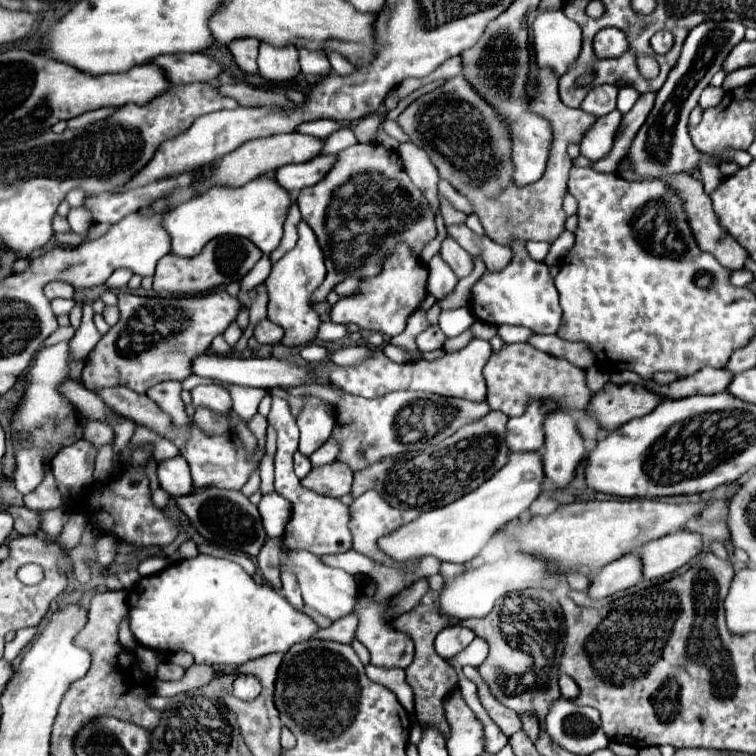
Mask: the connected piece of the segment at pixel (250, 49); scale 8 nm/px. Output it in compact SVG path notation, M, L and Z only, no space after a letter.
M238 38L238 40L232 40L228 44L232 56L236 58L238 66L244 70L244 72L258 72L258 66L256 66L256 58L258 58L258 46L260 42L254 40L254 38Z

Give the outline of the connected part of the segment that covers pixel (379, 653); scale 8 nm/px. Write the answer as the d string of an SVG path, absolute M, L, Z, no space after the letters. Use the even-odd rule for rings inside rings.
M370 582L370 584L366 584L366 586L360 588L358 606L354 608L358 612L358 618L360 618L358 628L356 628L356 638L370 650L374 666L382 666L382 668L408 666L412 662L412 658L414 658L414 644L412 644L410 636L392 630L390 624L384 620L384 608L386 608L386 604L374 604L372 602L374 590L376 590L374 582Z

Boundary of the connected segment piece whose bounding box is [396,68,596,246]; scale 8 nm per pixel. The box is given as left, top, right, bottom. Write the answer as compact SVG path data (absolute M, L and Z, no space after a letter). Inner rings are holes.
M542 68L540 92L532 100L532 112L550 120L554 142L544 176L524 188L510 186L510 136L504 122L496 118L492 106L482 102L482 98L478 98L478 94L466 86L462 76L454 76L436 90L420 96L396 120L410 142L430 156L430 162L436 166L440 178L446 178L472 202L474 214L480 218L486 236L504 246L512 240L544 240L552 244L564 232L566 214L562 210L562 200L566 194L568 172L572 168L572 160L566 156L566 148L570 144L580 144L582 136L596 122L594 114L562 104L558 96L558 78L554 70L548 68Z

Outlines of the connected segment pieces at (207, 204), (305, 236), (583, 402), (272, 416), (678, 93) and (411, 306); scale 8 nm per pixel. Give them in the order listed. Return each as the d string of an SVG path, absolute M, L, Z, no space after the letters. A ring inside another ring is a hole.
M272 176L256 178L238 190L210 190L210 194L200 194L190 202L164 214L162 226L170 234L170 254L192 258L202 252L202 248L216 236L232 234L254 242L266 256L270 256L282 240L282 224L290 208L290 194L280 190Z
M306 222L298 224L298 234L300 234L298 244L272 266L272 272L264 282L266 290L268 290L268 298L270 298L268 320L272 320L274 324L284 328L284 338L280 340L280 344L284 344L284 346L302 346L302 344L314 342L318 328L322 324L320 314L314 310L312 294L326 278L324 256L316 242L314 232L310 230L310 226Z
M506 344L498 354L492 354L488 364L484 366L484 378L486 378L486 384L488 384L486 402L490 404L492 410L500 410L506 416L522 416L528 402L538 400L538 398L552 398L566 410L568 408L586 408L590 398L592 398L592 392L586 386L586 378L584 378L582 368L570 366L570 362L566 362L562 358L554 358L550 354L534 350L530 344Z
M272 396L272 410L268 414L268 422L272 422L276 426L278 432L278 450L276 450L276 470L274 470L274 490L284 496L286 500L290 500L292 504L292 516L290 522L286 524L286 532L284 532L284 544L290 550L306 550L312 554L338 554L338 552L346 552L352 548L352 534L350 534L350 506L342 504L338 498L330 498L324 494L316 494L314 490L306 490L298 476L294 474L294 466L292 466L292 456L298 450L298 426L296 426L296 418L290 412L290 406L286 400Z
M706 20L688 34L676 66L670 70L664 86L656 92L654 108L648 114L642 128L638 130L638 134L632 142L632 148L628 152L628 158L632 160L634 170L638 174L642 174L644 178L656 178L656 176L662 176L662 174L692 172L694 168L698 168L700 160L708 160L708 162L714 162L714 164L736 162L742 168L750 164L752 158L750 158L748 152L730 150L730 152L720 154L720 156L706 156L706 154L698 152L694 148L694 144L688 136L688 128L686 128L688 114L698 104L700 92L708 86L710 78L722 68L726 54L730 54L730 50L738 42L744 40L744 32L746 32L746 26L738 20L720 20L720 22Z
M398 242L392 256L386 258L386 262L382 264L380 274L362 278L354 296L342 296L332 306L330 318L332 318L332 322L338 322L338 324L354 322L362 330L380 332L380 334L392 338L406 328L408 316L412 312L416 312L420 302L426 298L426 280L428 280L426 264L418 256L412 254L412 250L410 250L410 246L406 246L406 242Z

